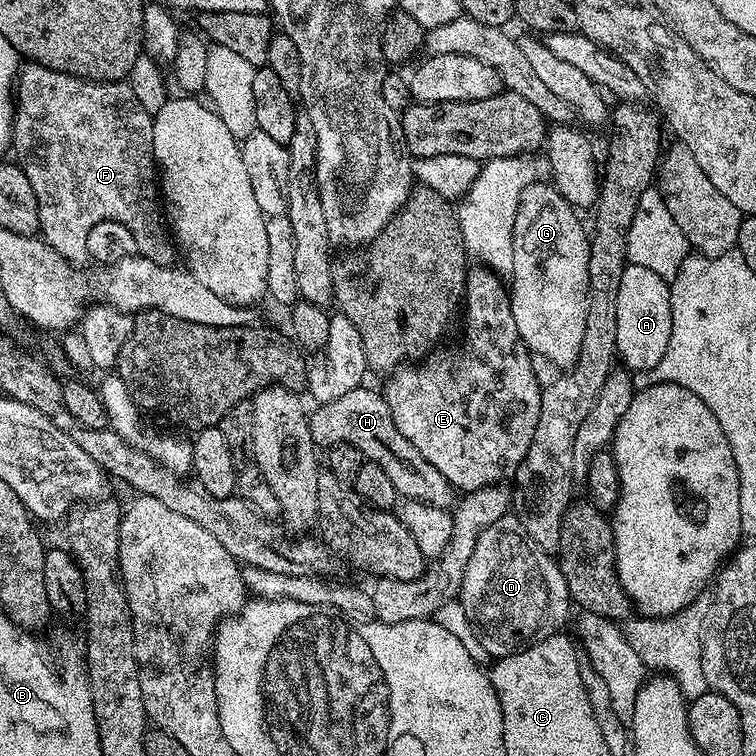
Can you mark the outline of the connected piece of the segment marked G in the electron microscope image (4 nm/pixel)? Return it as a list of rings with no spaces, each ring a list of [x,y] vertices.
[[[537,182],[522,194],[512,235],[514,266],[508,289],[520,340],[533,355],[550,360],[560,370],[577,362],[589,309],[591,237],[577,216],[577,211],[551,183]]]

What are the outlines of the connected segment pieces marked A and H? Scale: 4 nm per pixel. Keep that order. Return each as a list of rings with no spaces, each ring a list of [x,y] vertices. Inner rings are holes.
[[[625,263],[622,270],[622,282],[618,282],[618,342],[616,343],[617,357],[624,360],[623,367],[632,374],[651,373],[658,362],[666,354],[672,337],[672,289],[669,281],[663,280],[654,270],[646,270],[646,266]]]
[[[361,386],[350,390],[350,394],[342,394],[329,404],[321,404],[311,409],[308,416],[308,425],[312,440],[317,446],[331,446],[334,444],[349,444],[358,450],[362,450],[365,461],[369,464],[382,466],[382,471],[394,482],[394,490],[397,497],[404,500],[417,500],[423,504],[432,504],[436,508],[451,509],[454,504],[452,495],[454,489],[418,450],[414,445],[402,438],[402,430],[394,426],[394,418],[390,414],[390,406],[379,391],[376,392],[369,386]]]

